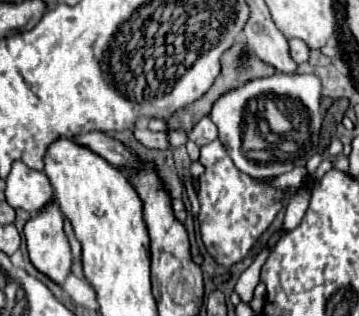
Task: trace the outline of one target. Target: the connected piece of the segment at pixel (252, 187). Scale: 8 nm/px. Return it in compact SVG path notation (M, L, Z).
M214 140L200 148L200 164L204 172L198 178L198 200L200 200L200 234L210 256L222 264L232 266L240 262L254 242L268 230L276 214L282 210L284 194L282 190L270 186L268 182L256 180L248 174L242 174L236 168L222 146L220 140Z

